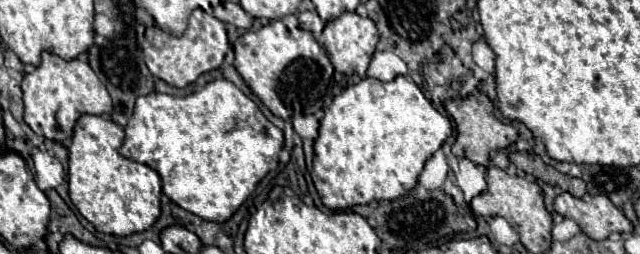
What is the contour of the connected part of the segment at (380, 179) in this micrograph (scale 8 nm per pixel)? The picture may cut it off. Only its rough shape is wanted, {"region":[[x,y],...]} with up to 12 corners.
{"region":[[406,76],[364,78],[320,120],[330,210],[396,200],[452,124]]}

